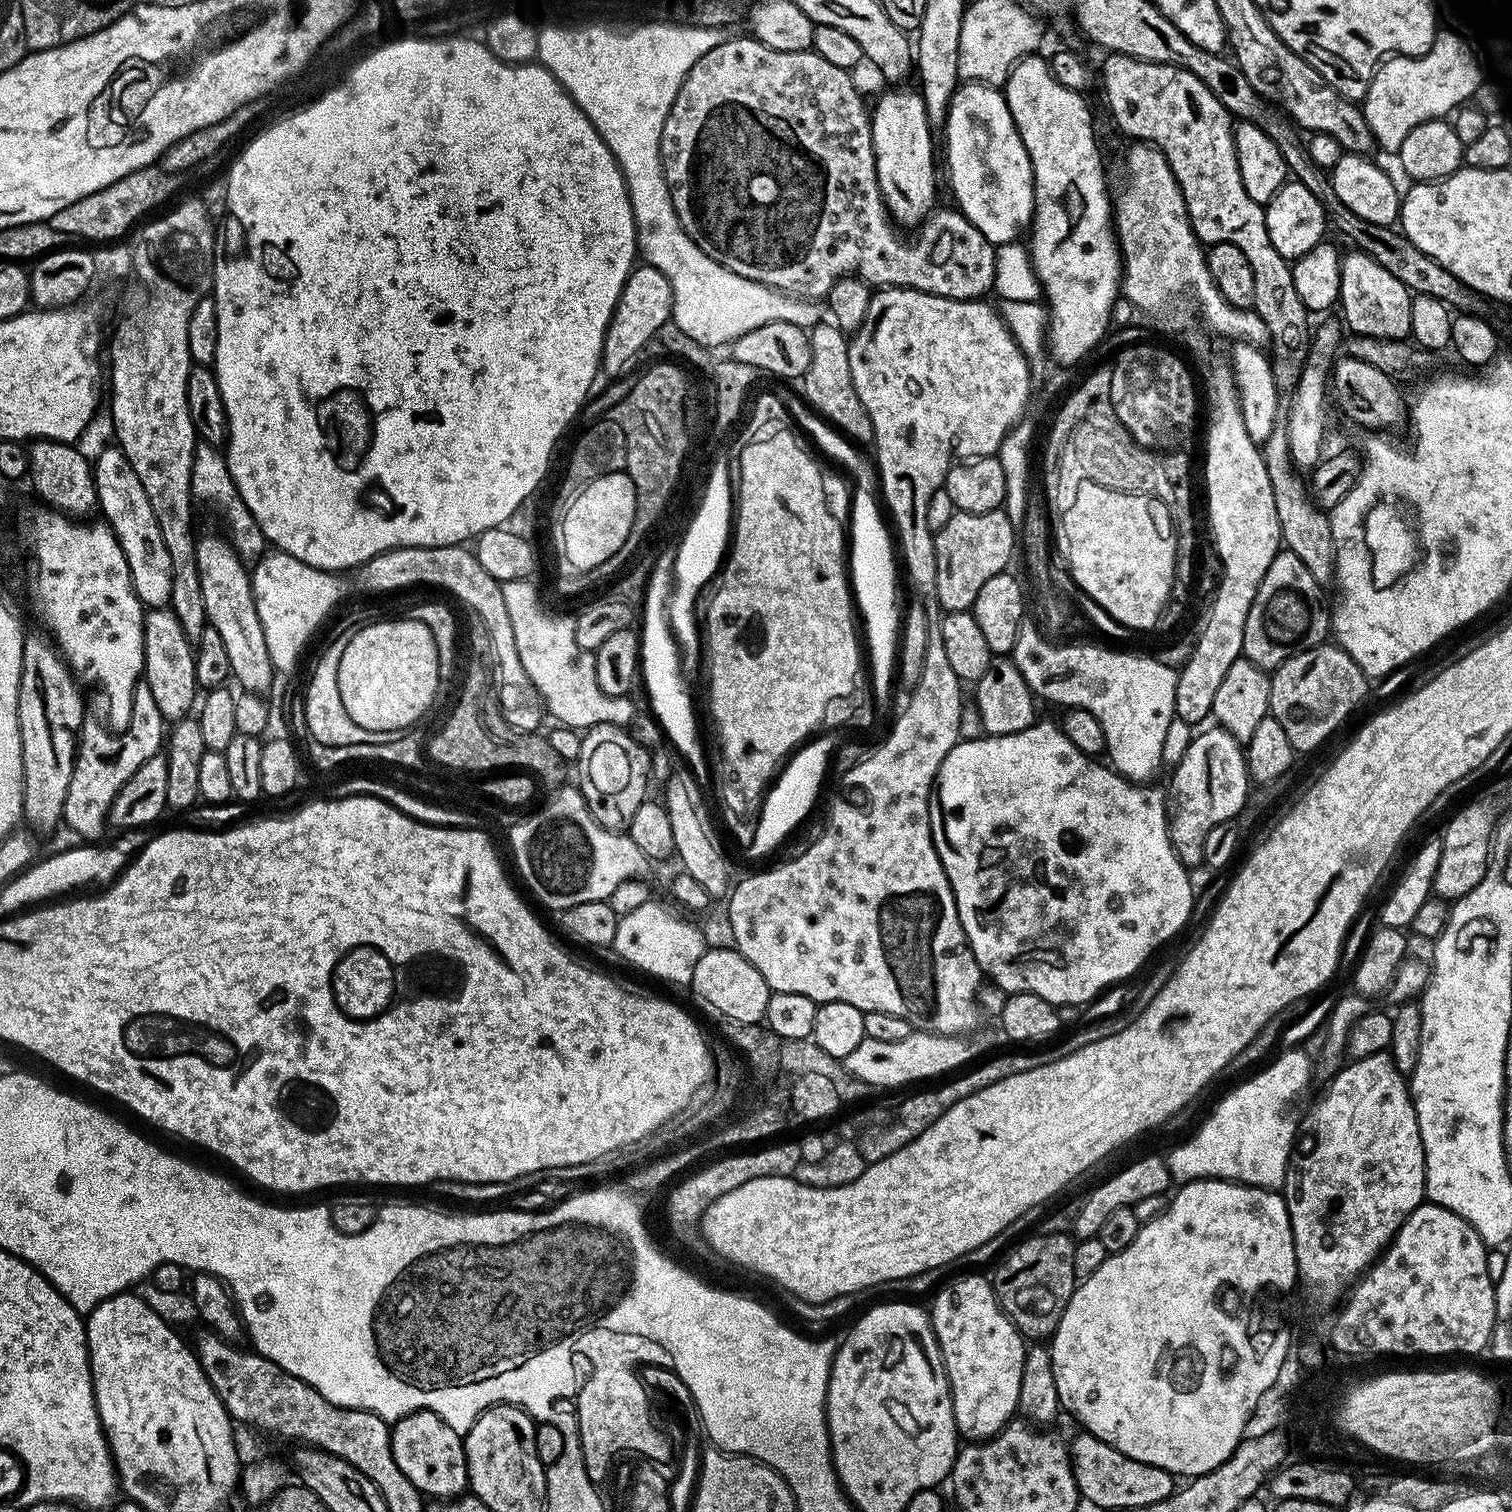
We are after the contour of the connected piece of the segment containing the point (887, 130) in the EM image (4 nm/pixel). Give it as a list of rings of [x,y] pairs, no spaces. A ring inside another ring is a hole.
[[[896,86],[888,92],[876,108],[871,109],[870,119],[872,121],[872,145],[874,146],[874,158],[876,159],[876,173],[878,174],[878,186],[880,197],[888,208],[888,214],[897,225],[909,230],[915,229],[924,221],[924,217],[933,211],[936,200],[936,172],[932,166],[932,129],[926,118],[924,99],[919,91],[912,92],[906,86]]]

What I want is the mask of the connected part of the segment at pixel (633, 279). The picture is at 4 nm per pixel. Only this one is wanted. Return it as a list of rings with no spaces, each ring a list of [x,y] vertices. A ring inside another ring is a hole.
[[[647,262],[637,263],[628,275],[620,301],[606,330],[603,371],[612,376],[618,375],[636,355],[639,357],[643,353],[646,342],[650,342],[659,333],[660,327],[671,320],[672,291],[666,274]]]

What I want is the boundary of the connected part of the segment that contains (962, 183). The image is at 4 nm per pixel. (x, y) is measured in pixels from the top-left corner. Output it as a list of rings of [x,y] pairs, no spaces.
[[[961,83],[952,95],[942,135],[948,143],[948,180],[959,211],[994,246],[1019,241],[1020,231],[1032,222],[1032,163],[1003,91],[984,83]]]

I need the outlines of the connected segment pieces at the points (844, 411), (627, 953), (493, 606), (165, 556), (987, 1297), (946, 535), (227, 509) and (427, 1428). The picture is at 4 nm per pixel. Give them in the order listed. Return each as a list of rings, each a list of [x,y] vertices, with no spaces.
[[[821,322],[808,332],[808,341],[812,347],[812,357],[808,372],[802,377],[803,399],[812,408],[816,407],[815,411],[845,437],[851,438],[860,446],[871,445],[874,440],[872,419],[866,406],[862,406],[862,398],[858,398],[858,390],[854,390],[854,378],[850,378],[849,337],[836,324]]]
[[[650,898],[638,910],[621,916],[618,922],[618,934],[614,934],[612,948],[628,964],[633,964],[640,972],[648,976],[657,976],[660,980],[669,980],[672,984],[691,985],[694,966],[706,950],[704,936],[688,920],[679,916],[679,911],[671,912],[656,898]]]
[[[451,544],[433,548],[395,548],[361,564],[358,575],[361,586],[372,592],[396,592],[399,588],[412,588],[415,584],[429,584],[432,588],[445,588],[450,595],[468,604],[469,613],[482,618],[482,626],[486,626],[492,643],[491,659],[498,665],[498,695],[503,717],[520,732],[539,729],[538,726],[546,718],[544,700],[538,694],[534,682],[530,682],[530,674],[526,674],[522,667],[522,658],[518,658],[510,613],[506,601],[502,599],[501,581],[482,570],[482,562],[478,562],[471,547]]]
[[[119,446],[104,448],[94,456],[94,483],[99,511],[104,511],[103,519],[118,538],[122,554],[128,563],[132,588],[145,609],[162,608],[170,598],[170,554],[162,542],[162,530],[154,519],[154,510],[134,474],[134,466],[126,458]]]
[[[964,1276],[947,1284],[935,1293],[930,1315],[944,1369],[948,1371],[956,1430],[968,1442],[991,1440],[1017,1415],[1026,1340],[1000,1308],[989,1277]]]
[[[1004,510],[986,514],[956,511],[935,537],[934,554],[938,562],[936,600],[945,613],[969,611],[974,598],[978,598],[978,590],[982,590],[994,574],[1009,567],[1012,551],[1018,548],[1017,529]]]
[[[197,443],[196,457],[192,467],[192,499],[204,504],[209,504],[218,515],[224,519],[224,524],[228,527],[226,531],[227,539],[233,548],[240,555],[240,559],[245,562],[255,562],[264,555],[266,551],[266,541],[258,522],[246,510],[246,502],[238,494],[238,486],[234,486],[234,478],[230,478],[230,470],[225,453],[215,444]]]
[[[412,1412],[408,1416],[403,1416],[401,1420],[395,1421],[391,1425],[392,1449],[394,1450],[394,1462],[398,1462],[398,1470],[425,1497],[431,1498],[459,1498],[465,1495],[468,1488],[468,1463],[464,1457],[464,1442],[454,1430],[438,1414],[433,1412]]]

